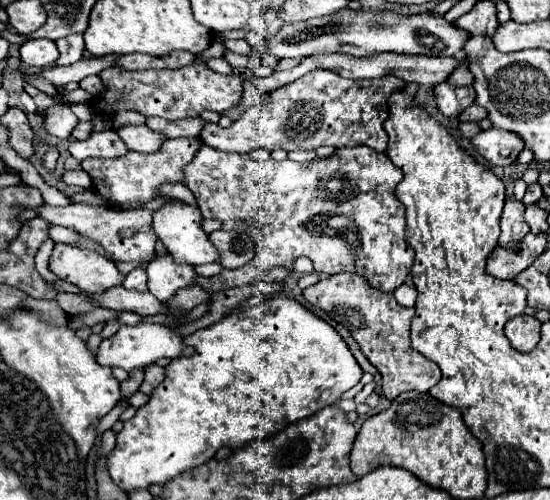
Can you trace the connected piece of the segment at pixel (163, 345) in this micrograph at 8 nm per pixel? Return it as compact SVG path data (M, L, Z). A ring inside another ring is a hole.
M138 323L132 327L120 327L116 331L116 335L112 335L110 339L102 339L102 343L96 351L96 361L106 367L122 367L122 369L130 371L136 367L148 367L160 357L174 359L174 357L190 355L190 353L192 353L192 349L188 349L188 345L184 345L184 339L178 333L174 333L172 329L168 329L164 325Z

